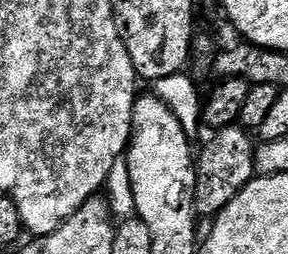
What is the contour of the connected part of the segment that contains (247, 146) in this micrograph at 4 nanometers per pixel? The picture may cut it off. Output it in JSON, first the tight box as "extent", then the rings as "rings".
{"extent":[194,123,256,219],"rings":[[[235,123],[217,130],[213,134],[214,142],[206,149],[206,157],[199,156],[196,161],[198,170],[198,185],[194,189],[194,212],[199,218],[213,219],[244,187],[256,176],[254,155],[256,141],[251,134],[243,129],[241,124]]]}

